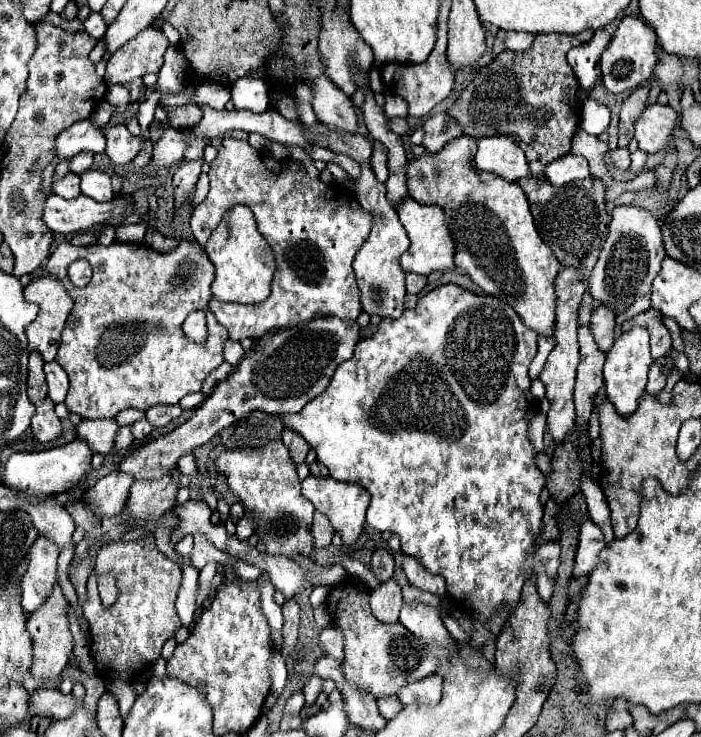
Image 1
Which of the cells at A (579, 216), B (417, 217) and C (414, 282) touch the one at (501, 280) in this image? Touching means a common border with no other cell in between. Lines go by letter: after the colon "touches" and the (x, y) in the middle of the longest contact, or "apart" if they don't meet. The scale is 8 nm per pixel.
A: touches (527, 201)
B: touches (444, 223)
C: apart

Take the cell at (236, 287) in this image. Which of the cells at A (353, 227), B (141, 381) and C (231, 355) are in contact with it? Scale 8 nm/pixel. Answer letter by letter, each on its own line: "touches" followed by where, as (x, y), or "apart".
A: touches (267, 244)
B: touches (214, 270)
C: apart

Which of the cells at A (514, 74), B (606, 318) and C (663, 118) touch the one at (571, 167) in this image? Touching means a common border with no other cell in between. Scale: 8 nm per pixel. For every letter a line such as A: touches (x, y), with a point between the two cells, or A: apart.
A: touches (552, 162)
B: apart
C: apart

